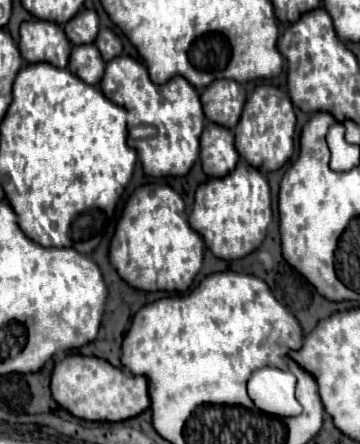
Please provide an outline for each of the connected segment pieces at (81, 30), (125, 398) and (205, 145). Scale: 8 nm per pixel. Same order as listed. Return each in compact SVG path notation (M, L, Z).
M81 9L63 29L73 45L93 43L99 33L99 17L93 9Z
M69 355L57 363L51 375L51 393L63 409L87 421L125 421L137 417L149 407L145 377L127 377L111 363L97 357Z
M207 121L201 133L201 165L209 177L223 177L235 169L239 153L233 145L233 131Z

